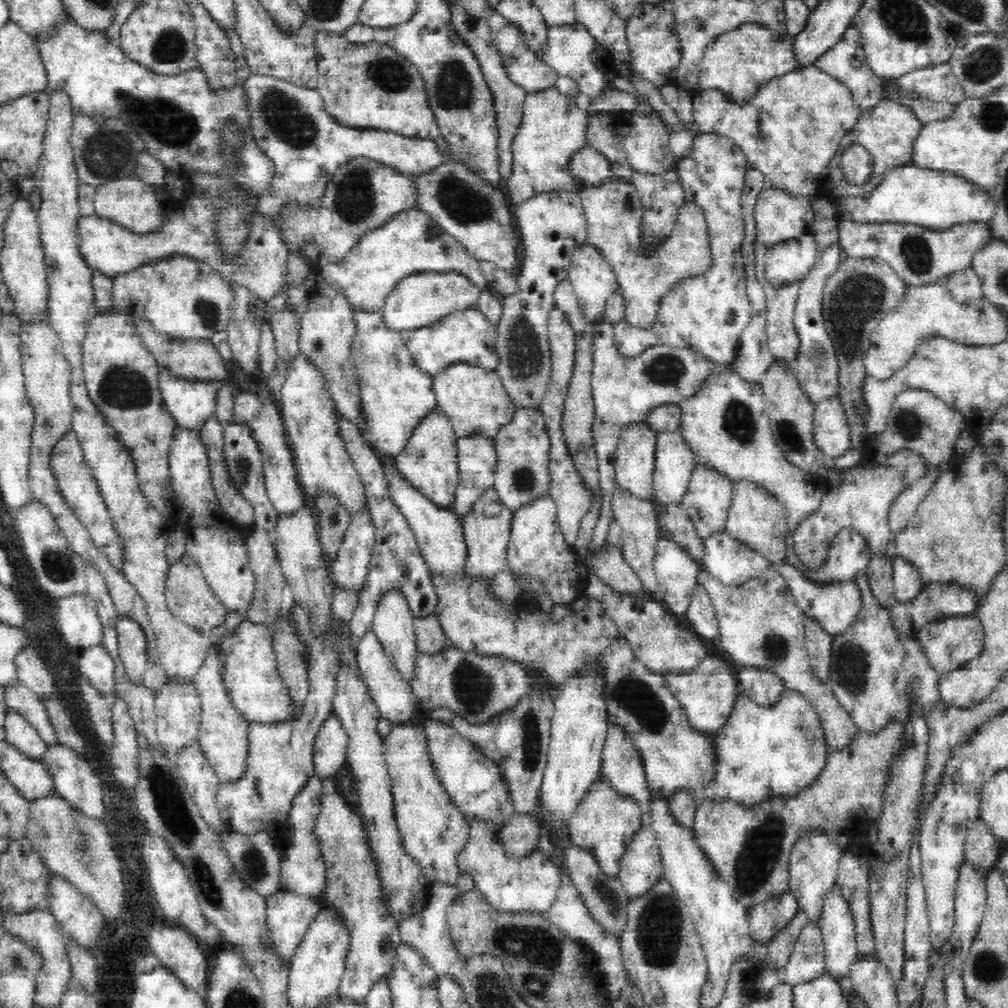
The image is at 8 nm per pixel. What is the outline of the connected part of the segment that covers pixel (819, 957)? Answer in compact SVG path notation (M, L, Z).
M809 920L794 941L780 978L796 984L798 980L812 980L824 974L827 970L822 933L817 921Z

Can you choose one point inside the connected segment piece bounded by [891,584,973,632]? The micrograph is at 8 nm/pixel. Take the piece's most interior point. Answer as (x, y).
(925, 606)

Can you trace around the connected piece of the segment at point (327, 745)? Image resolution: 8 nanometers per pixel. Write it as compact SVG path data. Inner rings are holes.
M332 714L312 740L311 767L314 779L320 784L329 781L342 770L345 763L346 735Z

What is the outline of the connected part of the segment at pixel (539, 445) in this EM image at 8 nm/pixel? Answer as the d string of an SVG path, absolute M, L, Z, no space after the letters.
M515 409L512 418L500 427L498 436L492 443L497 458L493 487L502 504L505 504L510 511L514 511L525 502L546 494L548 482L546 461L548 460L549 440L542 415L538 410Z

